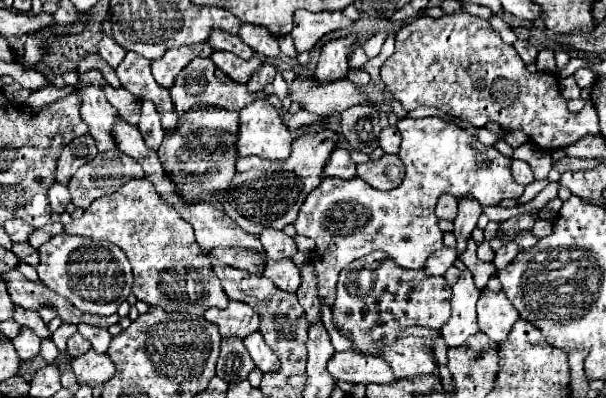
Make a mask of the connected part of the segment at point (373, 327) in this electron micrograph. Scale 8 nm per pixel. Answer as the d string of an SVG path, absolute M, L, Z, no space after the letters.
M374 250L348 264L338 278L332 320L340 336L352 342L354 352L376 356L382 346L392 346L408 326L442 328L450 318L452 286L444 276L400 268L386 252Z

